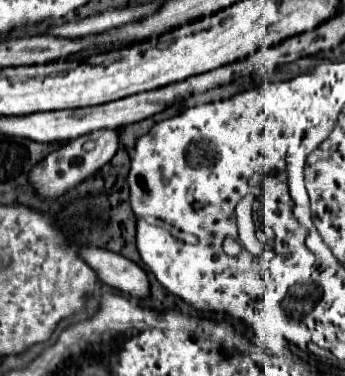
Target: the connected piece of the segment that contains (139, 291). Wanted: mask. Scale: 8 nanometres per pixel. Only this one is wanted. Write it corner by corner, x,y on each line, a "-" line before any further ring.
89,245
81,251
81,257
101,275
103,283
137,299
147,299
151,295
147,273
123,255

